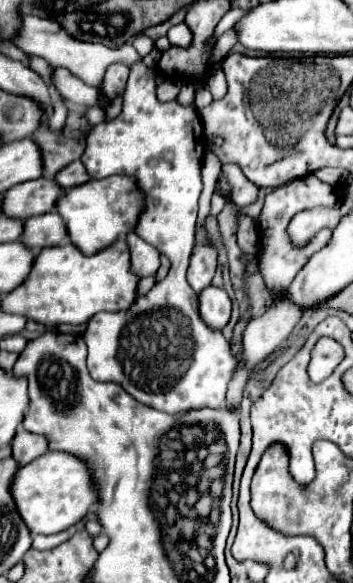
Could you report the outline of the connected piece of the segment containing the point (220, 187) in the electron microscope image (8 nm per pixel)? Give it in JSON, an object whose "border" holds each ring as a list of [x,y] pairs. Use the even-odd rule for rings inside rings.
{"border":[[[219,173],[219,179],[217,179],[217,183],[215,183],[215,193],[221,193],[227,203],[233,203],[233,201],[231,201],[231,185],[227,183],[225,173]]]}

